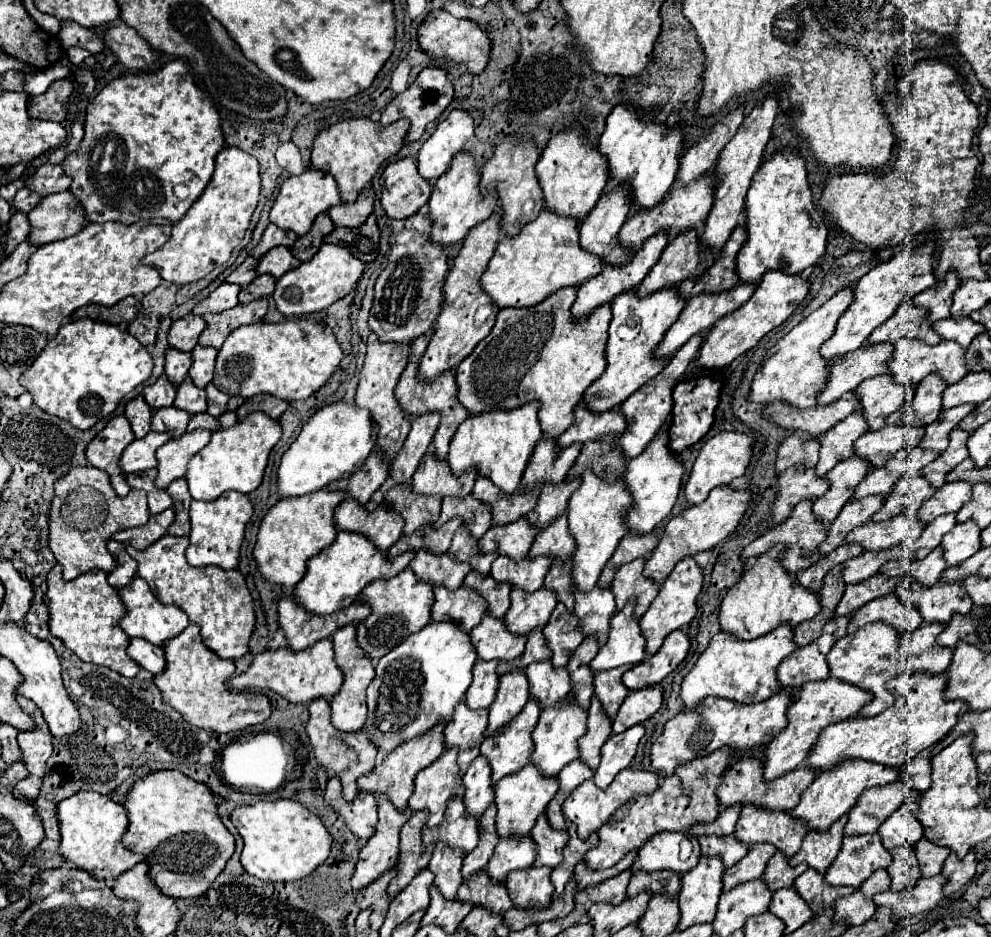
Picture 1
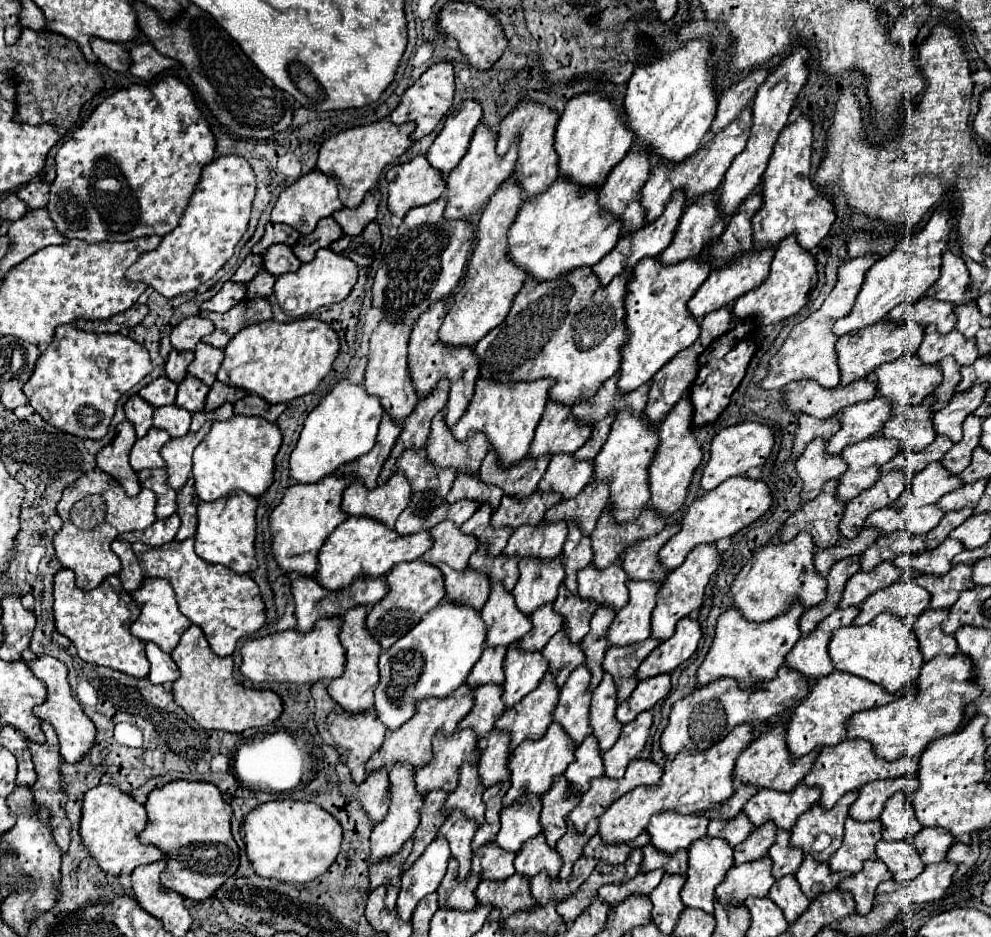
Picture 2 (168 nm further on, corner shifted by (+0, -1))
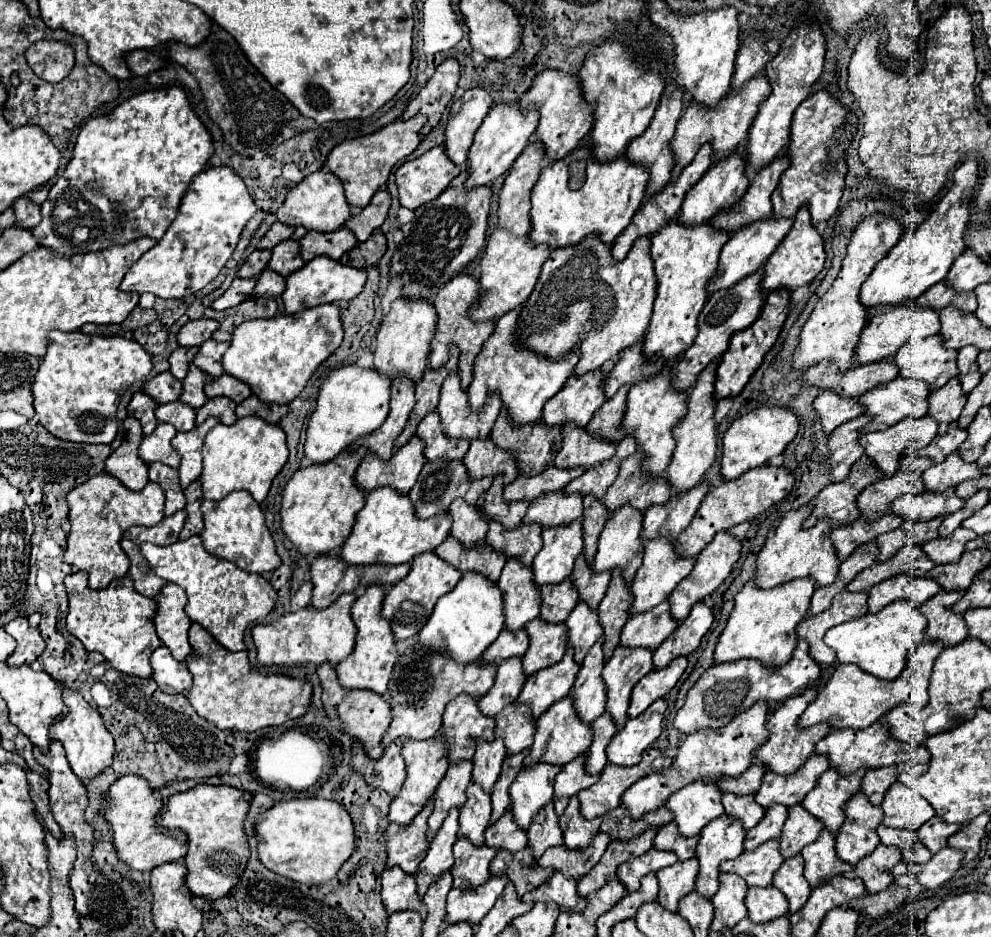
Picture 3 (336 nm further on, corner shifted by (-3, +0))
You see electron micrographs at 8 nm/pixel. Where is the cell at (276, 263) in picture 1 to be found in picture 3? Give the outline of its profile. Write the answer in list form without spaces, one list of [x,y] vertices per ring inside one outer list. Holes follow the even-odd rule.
[[[286,240],[280,242],[278,246],[272,248],[272,260],[268,264],[274,272],[278,272],[280,276],[290,276],[292,272],[300,270],[304,266],[304,260],[300,256],[300,246],[296,240]]]

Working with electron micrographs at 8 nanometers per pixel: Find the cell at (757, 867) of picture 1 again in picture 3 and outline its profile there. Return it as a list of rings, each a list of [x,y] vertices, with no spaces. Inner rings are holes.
[[[770,806],[766,810],[766,816],[752,828],[746,832],[746,840],[744,840],[744,848],[746,850],[754,850],[756,846],[760,846],[762,842],[770,840],[770,838],[778,838],[784,826],[784,820],[788,816],[788,808],[786,806]]]

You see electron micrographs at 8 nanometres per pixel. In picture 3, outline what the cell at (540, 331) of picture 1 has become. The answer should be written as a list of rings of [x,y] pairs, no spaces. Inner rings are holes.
[[[588,234],[576,246],[564,246],[560,250],[552,250],[550,258],[542,266],[536,288],[532,290],[526,306],[522,308],[518,322],[518,340],[522,346],[550,356],[560,358],[578,346],[580,362],[576,364],[576,374],[586,374],[600,368],[608,360],[616,360],[618,352],[638,342],[648,328],[648,318],[652,316],[652,298],[656,298],[656,274],[652,266],[652,258],[648,254],[650,238],[638,238],[632,244],[632,250],[624,260],[612,260],[612,244],[602,242],[596,234]]]

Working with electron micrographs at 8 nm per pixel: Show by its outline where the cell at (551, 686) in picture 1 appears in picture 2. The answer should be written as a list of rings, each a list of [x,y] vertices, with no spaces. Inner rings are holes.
[[[563,631],[553,635],[553,639],[543,647],[541,655],[547,659],[549,673],[553,673],[559,689],[565,685],[567,677],[585,661],[585,655],[581,655],[579,645],[569,643]]]

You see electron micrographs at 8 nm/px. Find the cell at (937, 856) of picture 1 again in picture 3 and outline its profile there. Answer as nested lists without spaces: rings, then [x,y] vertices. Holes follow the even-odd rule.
[[[934,816],[934,818],[930,818],[928,822],[924,822],[920,826],[918,834],[920,834],[920,840],[924,842],[924,846],[934,854],[936,850],[944,848],[946,842],[948,842],[948,838],[954,832],[958,832],[960,828],[962,828],[960,824],[948,824],[940,816]]]

